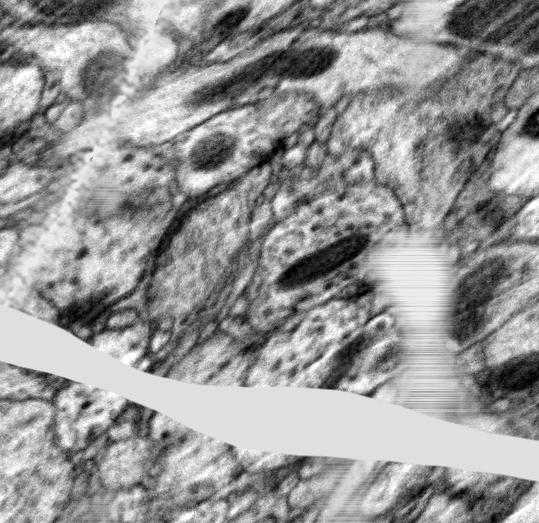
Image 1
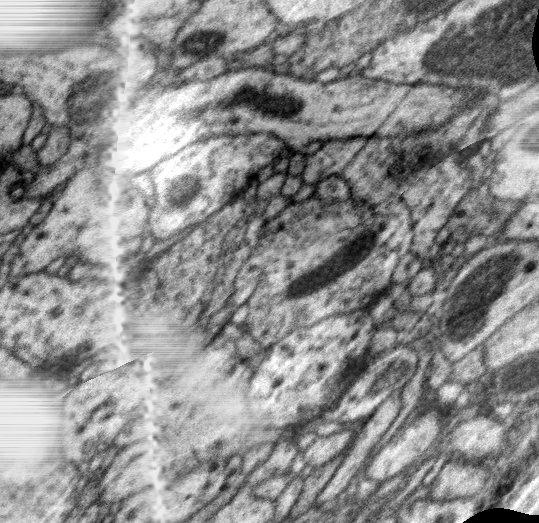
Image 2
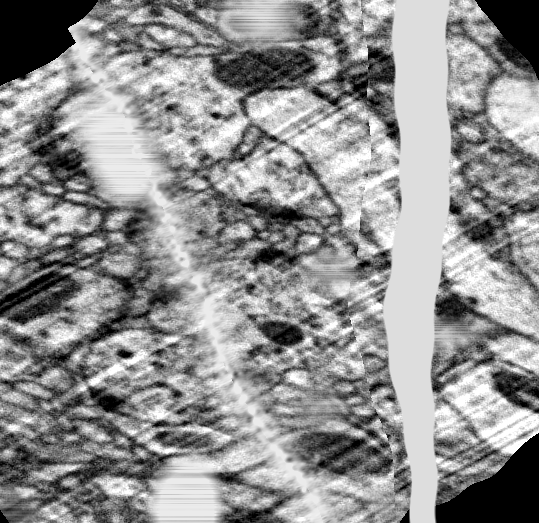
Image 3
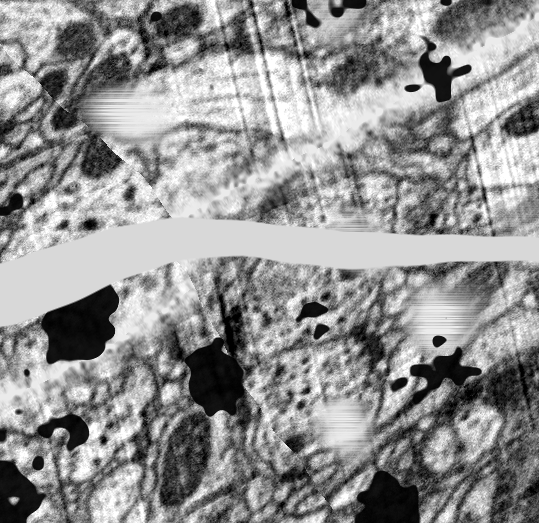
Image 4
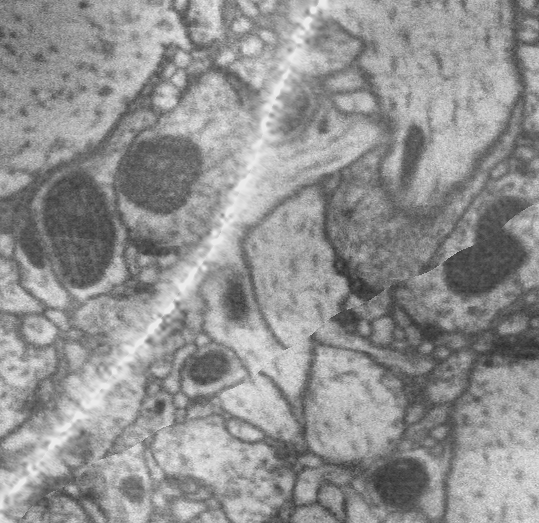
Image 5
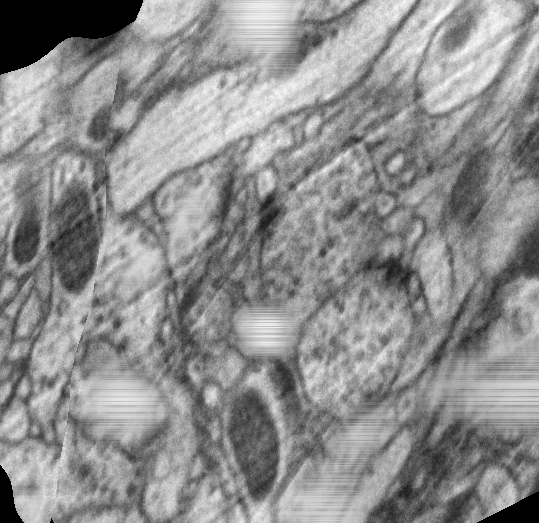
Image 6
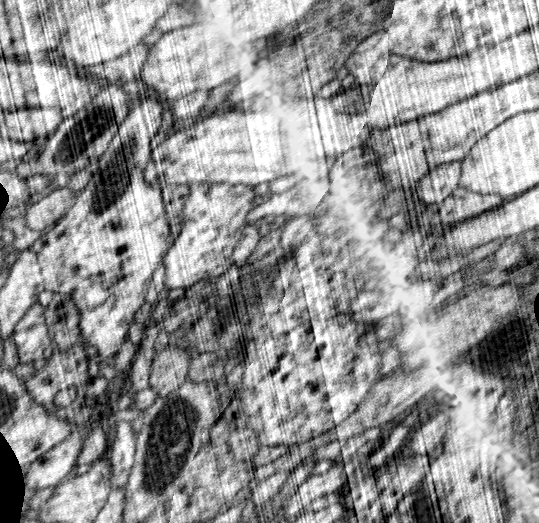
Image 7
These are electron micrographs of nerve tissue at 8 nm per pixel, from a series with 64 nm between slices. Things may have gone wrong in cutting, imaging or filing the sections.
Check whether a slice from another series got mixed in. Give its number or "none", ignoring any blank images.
5

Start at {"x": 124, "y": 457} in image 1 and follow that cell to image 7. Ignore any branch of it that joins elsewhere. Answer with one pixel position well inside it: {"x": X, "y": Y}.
{"x": 77, "y": 503}

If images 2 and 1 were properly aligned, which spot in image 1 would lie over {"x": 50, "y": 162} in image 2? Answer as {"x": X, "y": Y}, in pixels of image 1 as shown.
{"x": 64, "y": 131}

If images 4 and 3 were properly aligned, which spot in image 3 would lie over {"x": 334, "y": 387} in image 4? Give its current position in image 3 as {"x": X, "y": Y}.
{"x": 190, "y": 400}

